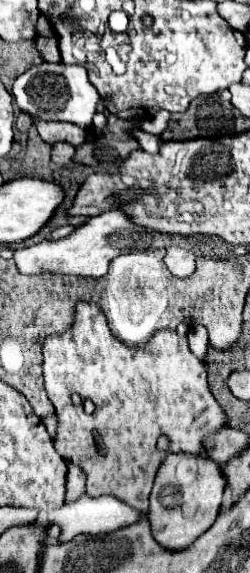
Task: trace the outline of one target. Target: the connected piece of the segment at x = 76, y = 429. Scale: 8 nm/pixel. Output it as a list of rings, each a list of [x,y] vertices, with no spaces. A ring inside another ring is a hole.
[[[79,301],[75,307],[75,323],[61,335],[45,339],[43,375],[47,395],[59,419],[55,449],[61,457],[71,459],[87,473],[87,495],[113,495],[143,513],[149,509],[151,481],[155,479],[163,459],[171,453],[205,455],[201,441],[209,433],[225,427],[227,421],[207,387],[205,365],[189,351],[185,337],[179,337],[177,331],[163,329],[157,331],[143,347],[121,345],[121,341],[113,337],[105,315],[95,303]],[[85,399],[95,403],[95,411],[91,415],[83,409]],[[161,435],[169,439],[169,447],[163,451],[157,449],[157,439]]]

